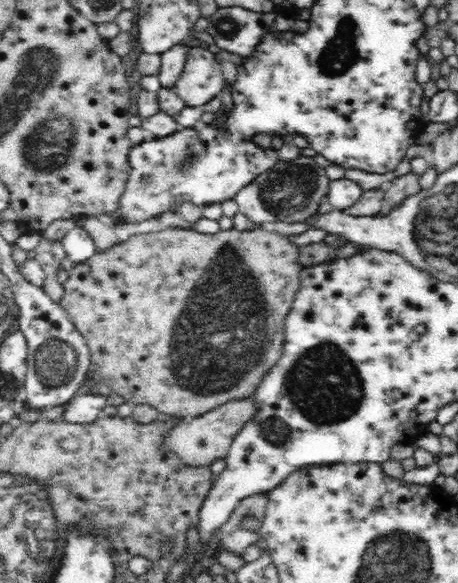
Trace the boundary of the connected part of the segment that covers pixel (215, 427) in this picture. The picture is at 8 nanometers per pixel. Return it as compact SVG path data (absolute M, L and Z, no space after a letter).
M257 389L244 398L230 398L228 402L203 412L188 424L181 425L169 437L169 446L178 451L180 457L188 465L202 466L212 464L216 458L225 458L234 437L245 428L245 425L257 413L258 400L255 392Z

